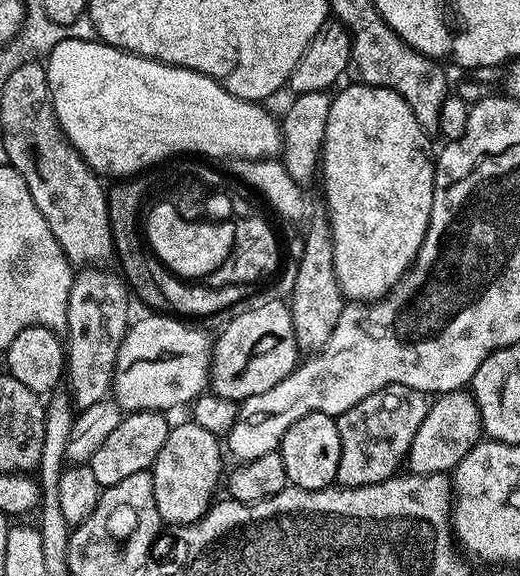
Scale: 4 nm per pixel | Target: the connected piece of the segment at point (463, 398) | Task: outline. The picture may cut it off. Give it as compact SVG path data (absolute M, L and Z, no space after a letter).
M461 390L437 395L431 401L426 418L422 418L422 426L418 426L418 434L414 434L414 442L406 461L407 471L418 476L451 473L481 439L480 408L471 391Z

